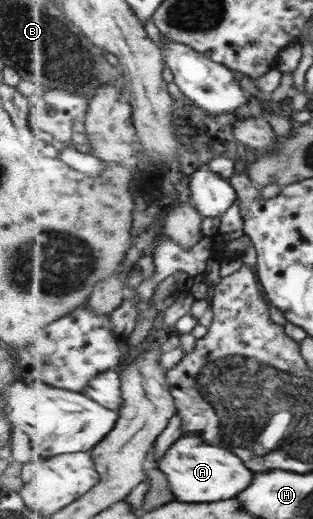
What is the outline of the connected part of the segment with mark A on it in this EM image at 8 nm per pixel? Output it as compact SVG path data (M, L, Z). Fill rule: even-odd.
M201 432L184 434L161 459L158 468L170 479L170 487L180 501L186 503L210 503L222 499L234 499L252 485L254 473L244 461L228 449L208 447Z

